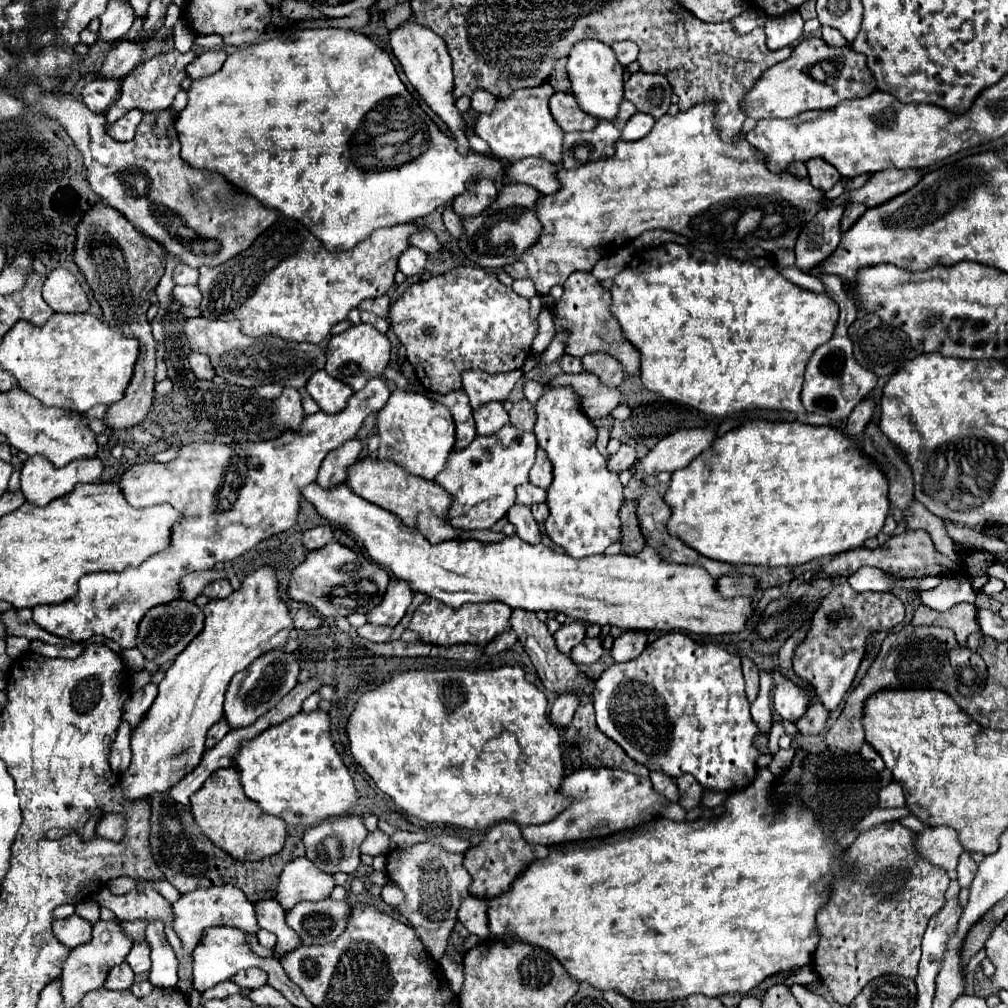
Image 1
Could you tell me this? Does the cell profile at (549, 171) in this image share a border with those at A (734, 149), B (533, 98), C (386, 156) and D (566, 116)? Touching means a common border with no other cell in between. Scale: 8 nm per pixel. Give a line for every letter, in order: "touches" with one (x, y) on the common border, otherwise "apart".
A: touches (560, 184)
B: touches (535, 156)
C: touches (506, 173)
D: apart

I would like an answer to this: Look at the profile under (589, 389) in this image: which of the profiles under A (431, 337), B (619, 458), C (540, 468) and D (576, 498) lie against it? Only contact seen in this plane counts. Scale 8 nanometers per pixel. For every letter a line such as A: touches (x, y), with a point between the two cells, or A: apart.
A: apart
B: apart
C: apart
D: touches (578, 396)

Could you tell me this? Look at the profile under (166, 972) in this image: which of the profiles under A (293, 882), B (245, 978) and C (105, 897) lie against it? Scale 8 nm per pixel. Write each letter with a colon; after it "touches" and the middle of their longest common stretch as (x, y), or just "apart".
A: apart
B: apart
C: touches (158, 919)

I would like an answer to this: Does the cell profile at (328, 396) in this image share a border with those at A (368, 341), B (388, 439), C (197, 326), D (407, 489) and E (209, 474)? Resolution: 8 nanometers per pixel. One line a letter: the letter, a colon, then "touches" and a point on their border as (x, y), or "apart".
A: touches (340, 380)
B: apart
C: touches (311, 376)
D: apart
E: touches (341, 410)

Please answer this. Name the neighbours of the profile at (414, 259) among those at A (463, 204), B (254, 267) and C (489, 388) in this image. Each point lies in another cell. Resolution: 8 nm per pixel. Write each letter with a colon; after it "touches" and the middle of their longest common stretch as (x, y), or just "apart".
A: apart
B: touches (398, 256)
C: apart

